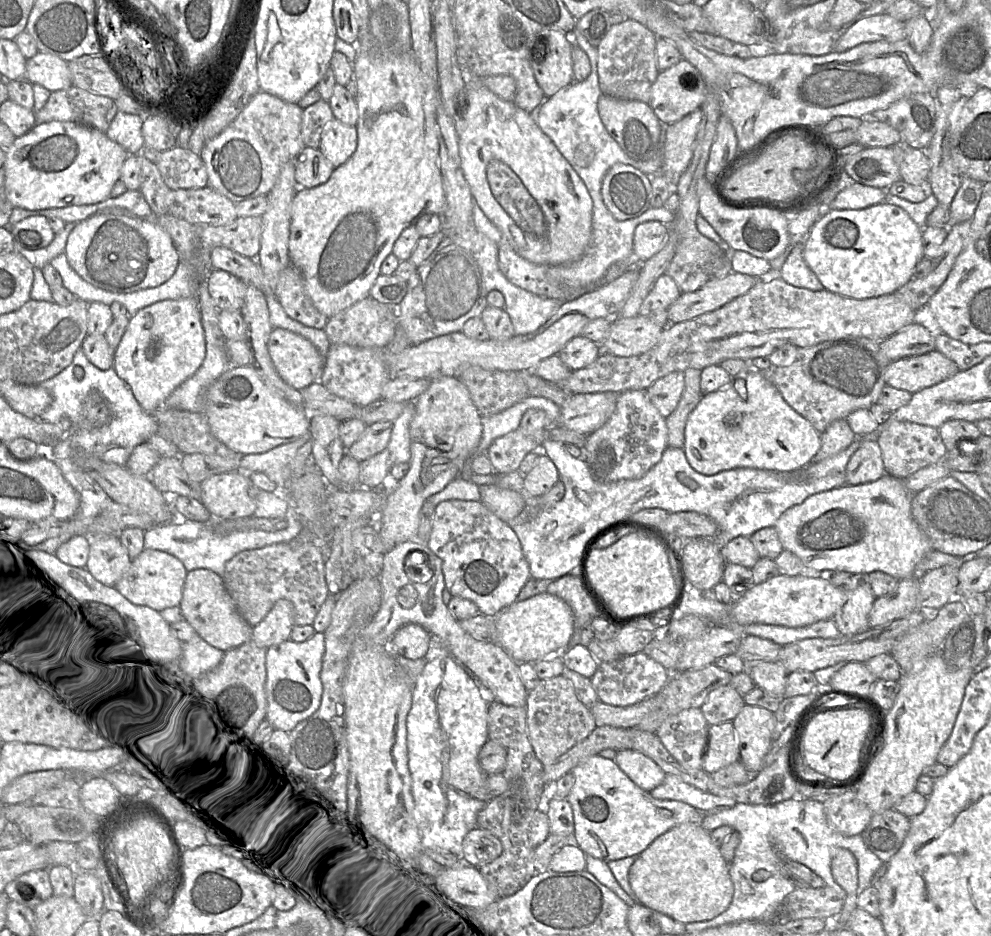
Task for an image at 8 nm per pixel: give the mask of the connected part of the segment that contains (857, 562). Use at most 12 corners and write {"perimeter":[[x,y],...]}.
{"perimeter":[[904,479],[811,495],[774,527],[807,573],[915,576]]}

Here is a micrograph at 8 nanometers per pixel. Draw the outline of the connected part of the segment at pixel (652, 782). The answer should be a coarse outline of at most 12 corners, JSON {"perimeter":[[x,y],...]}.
{"perimeter":[[635,750],[617,751],[615,761],[648,792],[666,776],[654,760]]}

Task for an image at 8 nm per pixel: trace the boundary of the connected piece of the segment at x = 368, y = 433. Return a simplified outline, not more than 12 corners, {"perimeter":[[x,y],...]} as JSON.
{"perimeter":[[392,421],[375,422],[346,450],[362,462],[386,449]]}

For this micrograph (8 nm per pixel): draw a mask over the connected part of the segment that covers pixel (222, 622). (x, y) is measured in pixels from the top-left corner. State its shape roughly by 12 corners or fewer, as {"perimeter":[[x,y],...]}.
{"perimeter":[[187,573],[178,607],[226,652],[251,639],[221,576]]}

